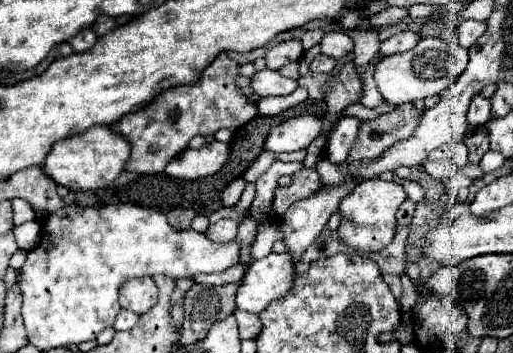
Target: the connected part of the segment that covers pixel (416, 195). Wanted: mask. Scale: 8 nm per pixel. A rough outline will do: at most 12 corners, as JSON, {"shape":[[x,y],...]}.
{"shape":[[406,181],[403,188],[407,198],[416,205],[424,199],[424,189]]}

